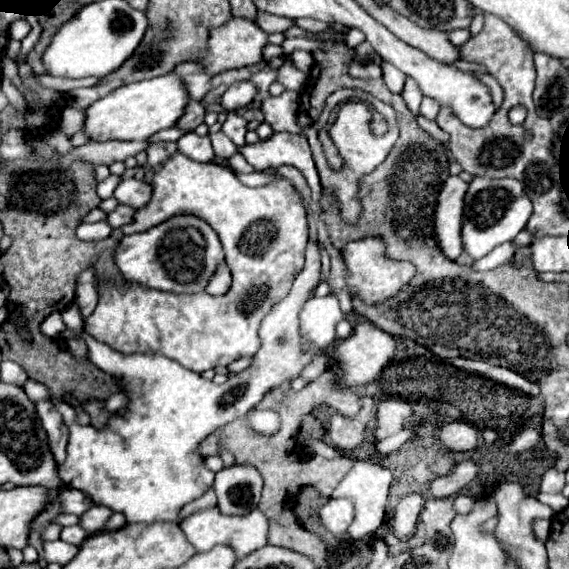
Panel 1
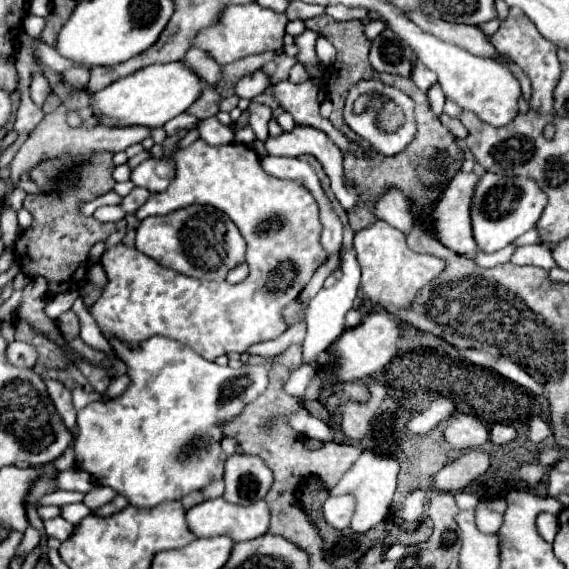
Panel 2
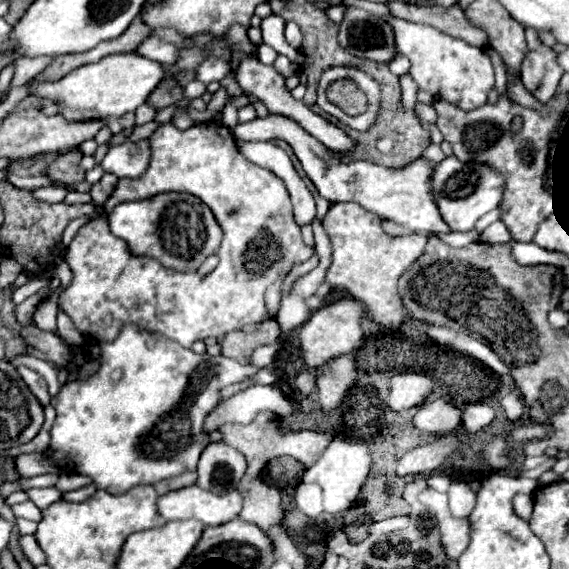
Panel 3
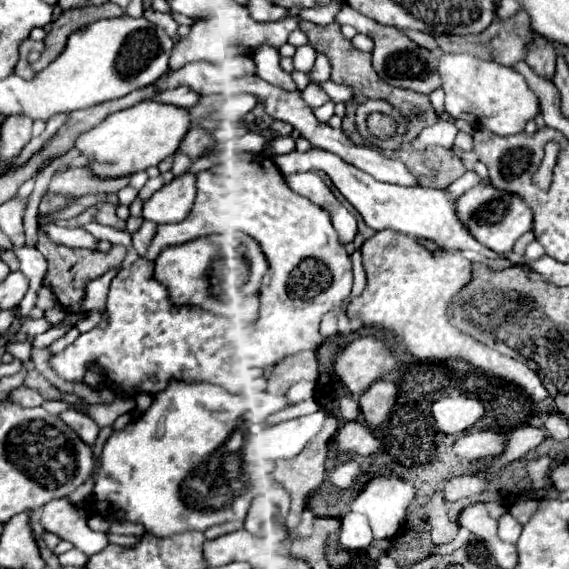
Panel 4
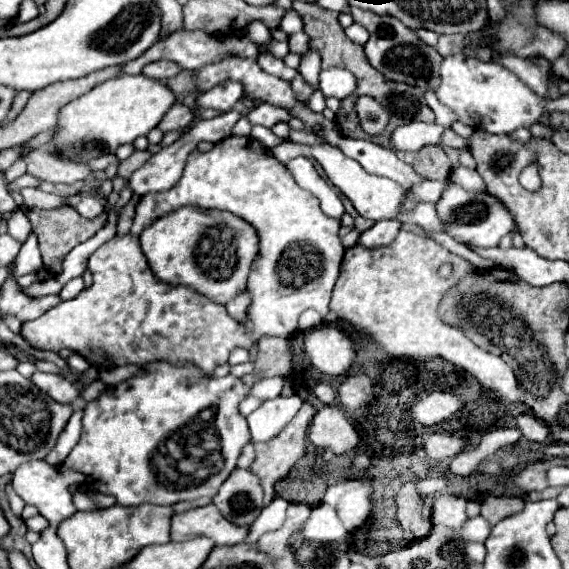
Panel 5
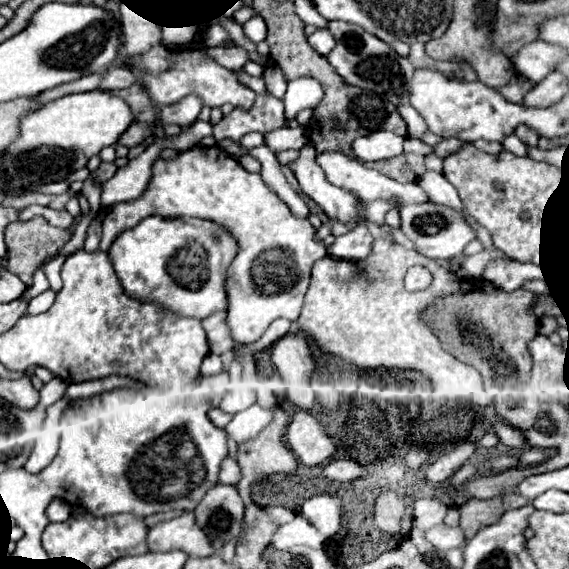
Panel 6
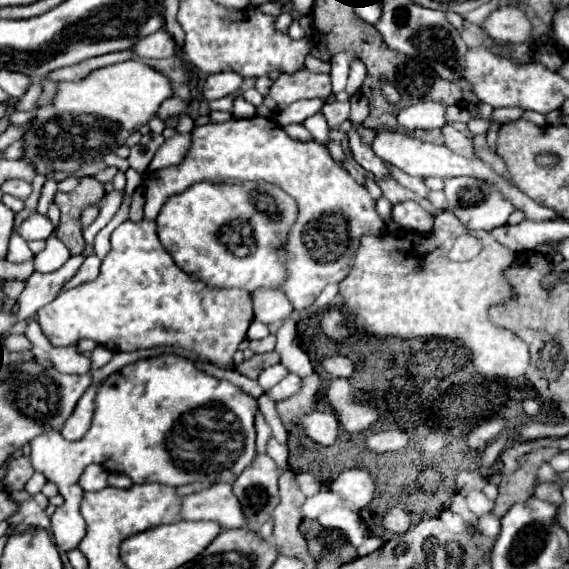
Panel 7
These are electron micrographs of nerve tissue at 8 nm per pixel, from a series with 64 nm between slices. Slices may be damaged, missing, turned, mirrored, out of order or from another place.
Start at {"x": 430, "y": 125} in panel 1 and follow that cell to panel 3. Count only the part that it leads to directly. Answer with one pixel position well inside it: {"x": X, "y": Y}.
{"x": 428, "y": 115}

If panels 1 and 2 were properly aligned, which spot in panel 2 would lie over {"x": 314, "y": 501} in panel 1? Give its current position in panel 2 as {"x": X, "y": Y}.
{"x": 322, "y": 489}

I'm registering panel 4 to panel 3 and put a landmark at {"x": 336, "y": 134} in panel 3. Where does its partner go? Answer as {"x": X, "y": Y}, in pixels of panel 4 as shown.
{"x": 374, "y": 161}

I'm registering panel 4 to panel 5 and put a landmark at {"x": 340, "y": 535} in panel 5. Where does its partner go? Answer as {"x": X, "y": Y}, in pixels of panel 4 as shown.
{"x": 368, "y": 545}

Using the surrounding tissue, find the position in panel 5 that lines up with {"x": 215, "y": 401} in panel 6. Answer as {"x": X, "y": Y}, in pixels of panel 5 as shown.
{"x": 236, "y": 393}

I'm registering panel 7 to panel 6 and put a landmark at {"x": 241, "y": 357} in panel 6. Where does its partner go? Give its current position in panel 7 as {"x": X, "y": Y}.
{"x": 288, "y": 325}

